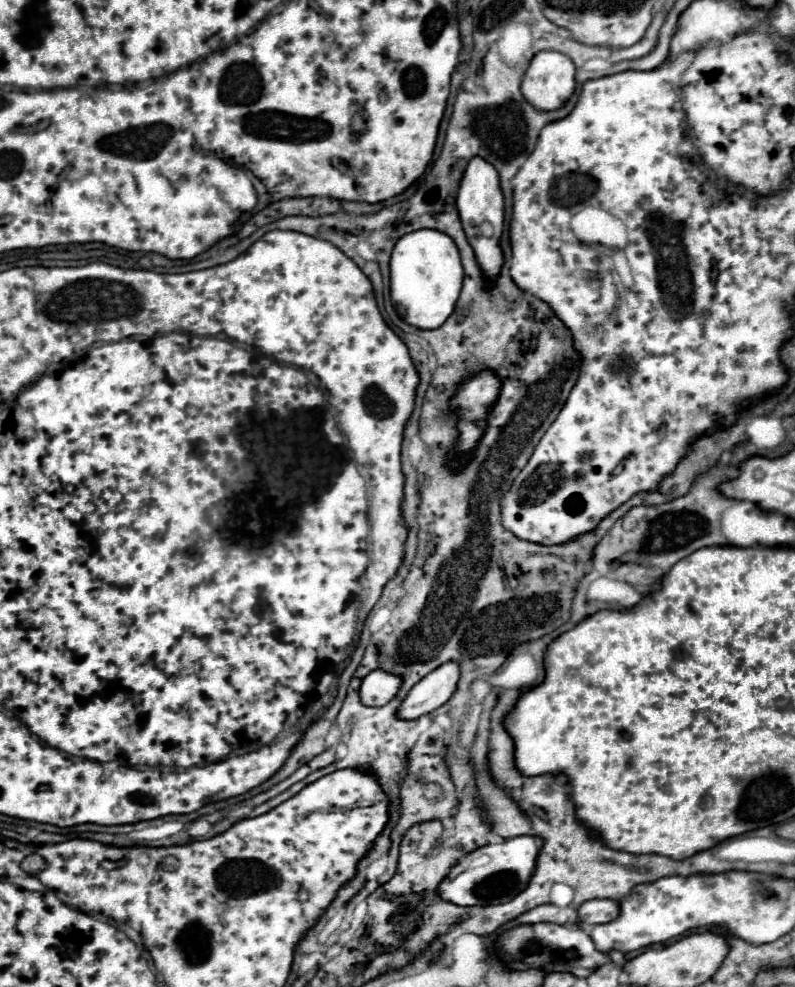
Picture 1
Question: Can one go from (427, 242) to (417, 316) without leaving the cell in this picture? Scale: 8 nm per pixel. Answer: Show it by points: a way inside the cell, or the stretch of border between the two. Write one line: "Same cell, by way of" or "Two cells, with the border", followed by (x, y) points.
Same cell, by way of (433, 282)

